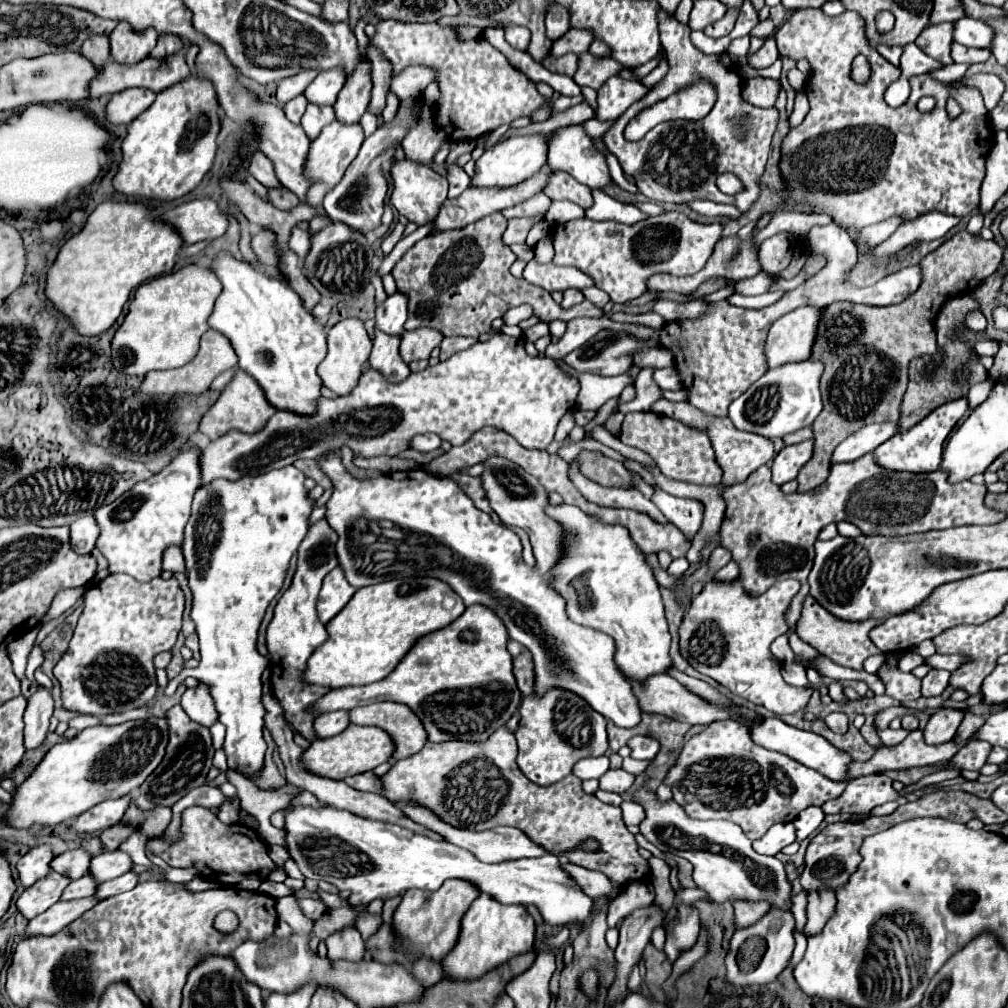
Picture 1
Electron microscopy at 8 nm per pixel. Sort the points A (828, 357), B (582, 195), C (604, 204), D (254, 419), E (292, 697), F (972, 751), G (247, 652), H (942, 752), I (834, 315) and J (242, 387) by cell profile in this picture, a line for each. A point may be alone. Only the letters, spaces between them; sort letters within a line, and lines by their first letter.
A I
B
C
D J
E
F
G
H

